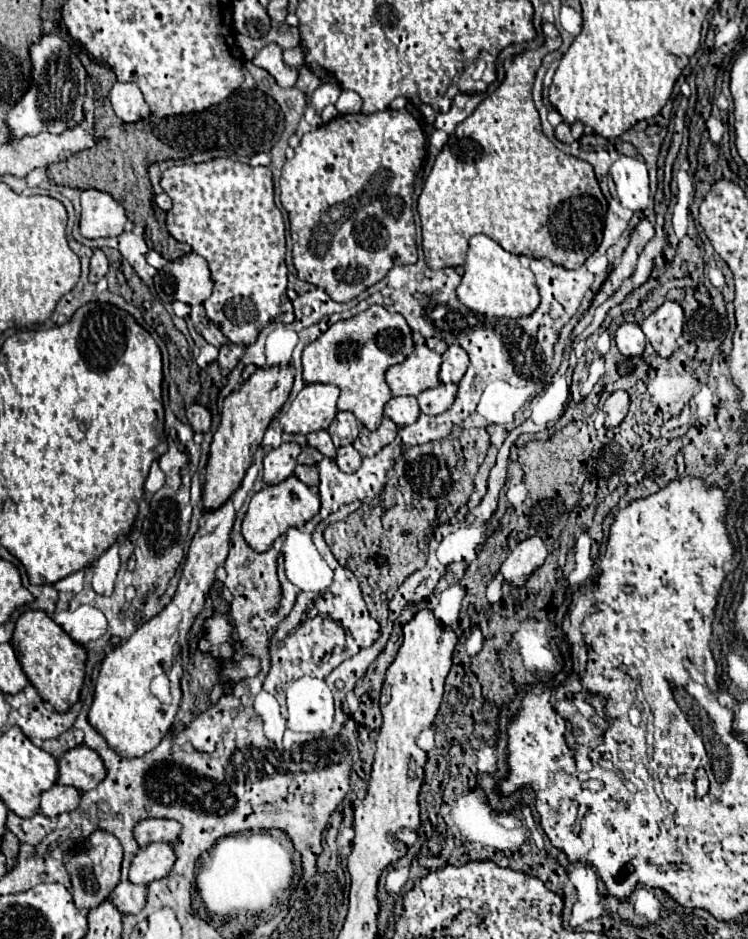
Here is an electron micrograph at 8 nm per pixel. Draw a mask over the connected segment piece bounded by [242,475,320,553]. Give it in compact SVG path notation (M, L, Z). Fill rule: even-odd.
M292 475L280 485L264 487L252 497L246 517L242 521L242 535L254 551L264 553L272 547L272 543L282 533L288 531L288 527L302 527L306 521L310 521L318 513L318 509L320 509L320 499L308 489L308 485L304 485L298 477Z

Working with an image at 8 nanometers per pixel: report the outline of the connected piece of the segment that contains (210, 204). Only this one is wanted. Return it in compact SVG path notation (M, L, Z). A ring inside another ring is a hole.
M212 159L198 165L180 165L164 171L162 189L174 201L168 211L166 225L170 235L180 241L192 245L194 253L202 255L212 271L214 291L204 301L204 309L208 319L228 337L228 341L248 347L256 343L258 333L272 321L292 323L294 311L292 301L286 295L286 263L284 263L284 219L274 203L274 187L272 173L268 167L250 167L246 163L224 159Z

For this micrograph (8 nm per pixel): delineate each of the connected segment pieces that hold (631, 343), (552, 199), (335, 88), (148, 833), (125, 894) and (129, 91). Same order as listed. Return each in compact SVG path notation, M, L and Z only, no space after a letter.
M624 323L616 331L616 345L624 357L642 357L646 347L646 337L636 323Z
M544 23L544 35L546 43L540 49L528 49L504 61L506 77L502 85L458 125L456 141L448 141L436 157L436 163L424 183L422 197L418 199L424 259L432 271L464 265L468 239L476 233L490 235L508 253L550 259L566 269L578 269L584 265L584 261L602 243L608 203L598 187L594 169L590 163L552 145L552 141L542 133L540 117L532 101L532 83L542 57L562 45L562 37L554 23Z
M324 83L322 87L318 87L314 93L312 93L312 107L320 113L326 105L330 103L336 103L336 99L340 97L340 85L338 83Z
M142 819L134 827L134 839L138 841L140 847L146 847L146 845L150 845L154 841L176 843L180 831L182 831L182 825L178 821L170 821L170 819Z
M124 881L116 885L116 889L110 893L110 903L122 913L122 915L136 915L146 905L146 887L134 885L130 881Z
M116 83L110 91L110 101L114 107L114 113L124 123L136 123L140 119L146 119L150 115L150 107L142 97L142 91L134 83Z

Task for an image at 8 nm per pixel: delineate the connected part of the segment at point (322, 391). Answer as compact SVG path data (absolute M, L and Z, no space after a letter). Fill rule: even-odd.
M304 385L290 409L280 417L280 427L286 433L308 435L312 431L328 429L336 417L336 401L340 389L336 385ZM326 425L326 427L324 427Z

